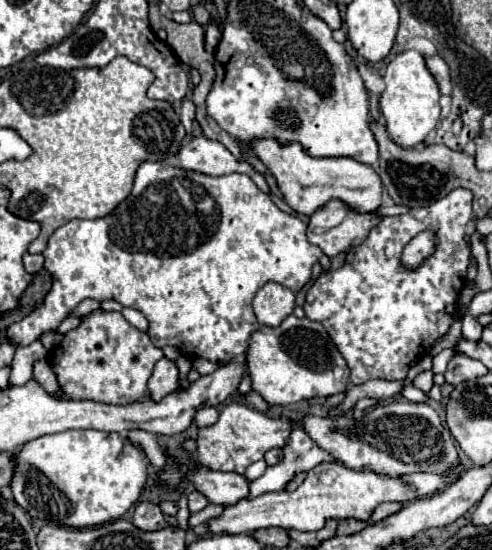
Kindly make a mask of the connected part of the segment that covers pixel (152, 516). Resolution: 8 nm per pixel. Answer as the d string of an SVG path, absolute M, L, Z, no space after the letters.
M141 502L137 508L135 508L135 514L133 514L133 524L139 528L139 530L161 530L167 526L165 522L165 514L161 512L161 508L157 504L151 504L151 502Z

